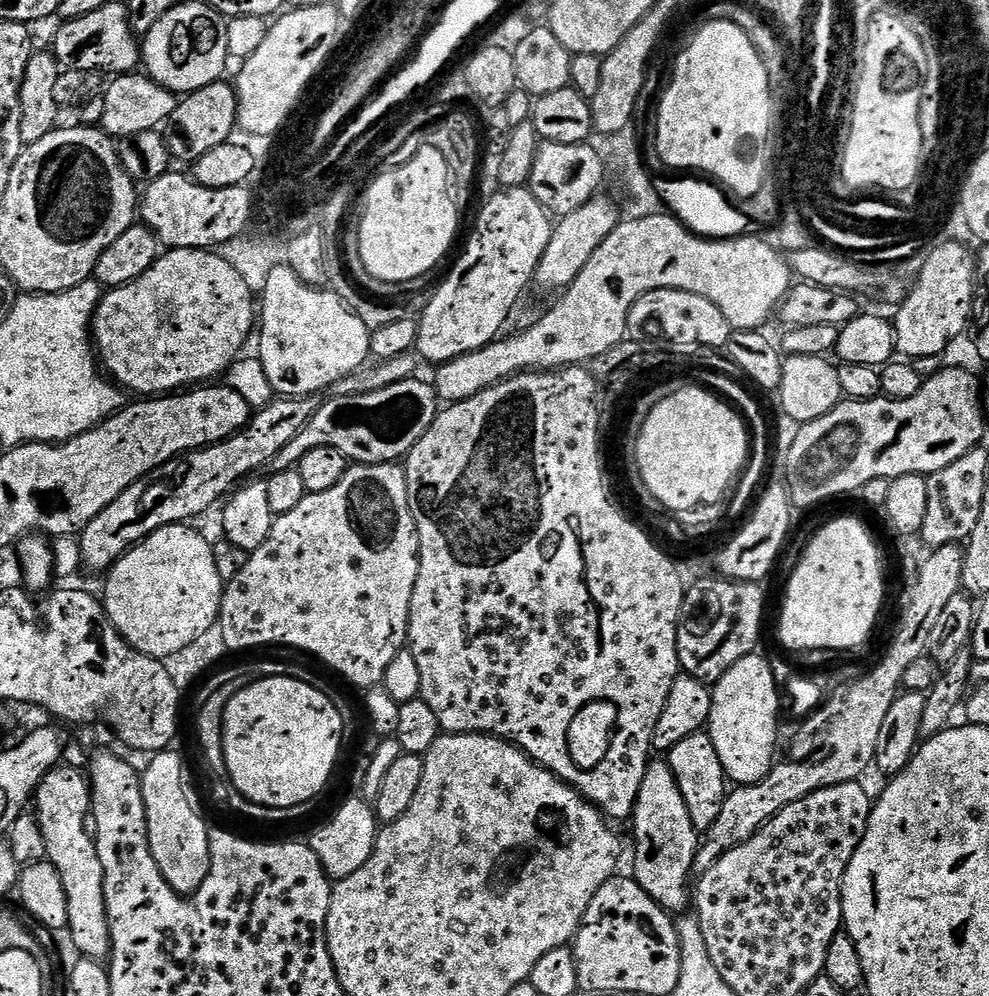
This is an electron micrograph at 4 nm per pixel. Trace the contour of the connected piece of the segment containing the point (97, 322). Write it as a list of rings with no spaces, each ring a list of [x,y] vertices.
[[[173,248],[165,251],[154,262],[154,266],[150,270],[146,270],[146,274],[142,274],[142,278],[138,278],[134,282],[130,282],[121,288],[113,288],[103,293],[102,299],[98,307],[96,307],[96,315],[92,318],[91,335],[94,337],[94,348],[98,353],[98,360],[106,369],[107,375],[121,389],[127,390],[129,393],[140,392],[145,397],[152,398],[157,394],[172,394],[177,390],[187,389],[189,386],[200,386],[205,382],[212,382],[215,376],[223,377],[233,363],[239,360],[244,351],[244,343],[248,340],[248,335],[253,335],[254,329],[258,324],[258,304],[254,299],[250,287],[246,286],[242,275],[235,269],[230,262],[223,261],[222,258],[216,256],[215,251],[201,250],[198,248]]]

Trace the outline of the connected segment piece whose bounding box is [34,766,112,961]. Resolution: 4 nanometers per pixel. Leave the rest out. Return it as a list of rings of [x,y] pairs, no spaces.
[[[67,766],[57,767],[41,780],[34,793],[34,819],[40,823],[42,838],[46,842],[46,859],[55,866],[62,878],[62,886],[66,890],[68,899],[68,926],[67,935],[72,935],[72,944],[80,951],[84,958],[103,961],[109,955],[112,940],[111,928],[108,925],[108,911],[104,897],[104,875],[102,874],[102,861],[98,858],[95,839],[86,834],[85,819],[90,815],[92,807],[92,793],[90,781],[79,768]]]

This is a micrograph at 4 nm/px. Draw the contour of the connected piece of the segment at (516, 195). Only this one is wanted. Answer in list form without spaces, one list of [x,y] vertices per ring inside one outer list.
[[[523,186],[499,191],[485,202],[468,240],[468,249],[457,258],[448,277],[429,298],[424,313],[418,316],[420,329],[415,351],[421,361],[429,360],[432,366],[485,348],[505,331],[504,323],[524,287],[533,283],[536,268],[552,237],[553,217],[531,190]]]

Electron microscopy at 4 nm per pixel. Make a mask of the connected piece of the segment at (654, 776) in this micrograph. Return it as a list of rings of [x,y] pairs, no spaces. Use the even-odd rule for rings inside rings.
[[[654,760],[649,763],[636,799],[632,826],[636,842],[633,879],[637,880],[644,892],[665,911],[685,913],[692,902],[689,890],[690,874],[693,875],[695,869],[700,833],[690,818],[685,799],[682,798],[677,780],[667,761]]]

